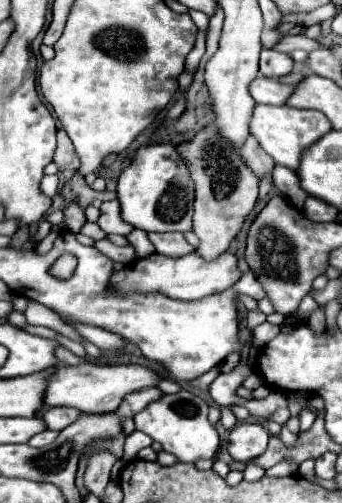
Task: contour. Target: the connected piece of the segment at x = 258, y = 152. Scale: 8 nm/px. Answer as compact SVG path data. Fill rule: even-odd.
M253 135L247 137L245 145L241 147L241 155L243 155L245 163L253 169L253 173L255 173L257 177L263 177L263 175L271 173L273 167L275 167L273 159L257 145L257 139L255 139Z

